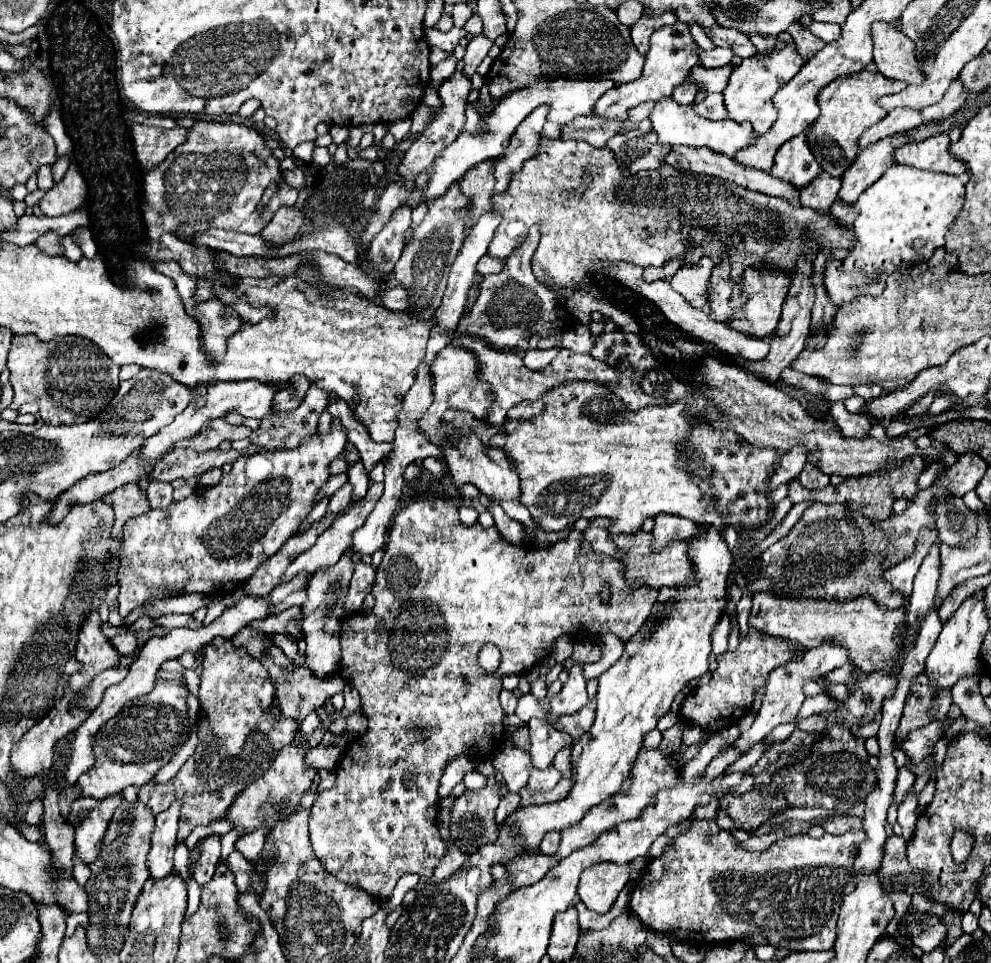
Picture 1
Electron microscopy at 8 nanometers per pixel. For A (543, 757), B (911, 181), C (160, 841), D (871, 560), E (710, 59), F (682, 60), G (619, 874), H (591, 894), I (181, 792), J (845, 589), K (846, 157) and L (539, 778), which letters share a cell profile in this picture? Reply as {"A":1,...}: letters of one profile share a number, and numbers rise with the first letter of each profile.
{"A":1,"B":2,"C":3,"D":4,"E":5,"F":6,"G":7,"H":7,"I":8,"J":4,"K":9,"L":10}

